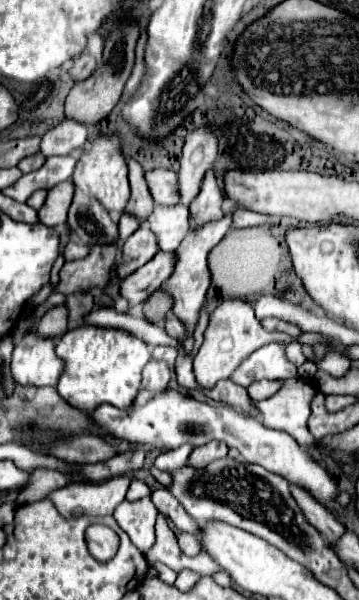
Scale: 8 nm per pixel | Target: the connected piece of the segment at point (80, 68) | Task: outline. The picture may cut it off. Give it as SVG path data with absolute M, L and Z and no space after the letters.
M80 57L80 59L76 59L72 79L74 81L84 81L84 79L88 79L92 75L94 69L96 69L96 61L92 57Z

